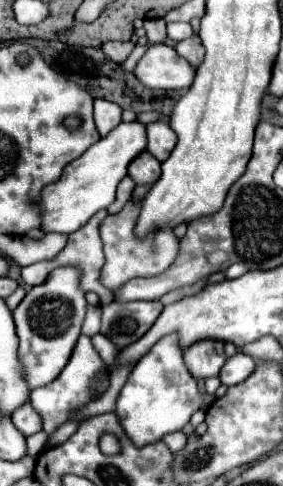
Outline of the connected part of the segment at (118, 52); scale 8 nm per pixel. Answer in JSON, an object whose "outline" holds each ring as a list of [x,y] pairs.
{"outline":[[[109,41],[109,43],[103,43],[103,45],[101,45],[103,53],[105,53],[111,61],[115,61],[115,63],[125,61],[133,47],[135,47],[133,43],[119,43],[119,41]]]}

